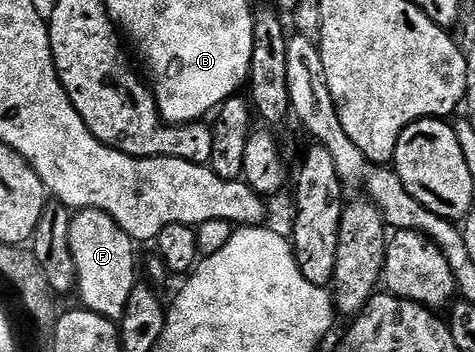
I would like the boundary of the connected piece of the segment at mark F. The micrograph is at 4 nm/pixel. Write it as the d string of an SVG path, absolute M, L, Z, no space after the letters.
M77 211L70 221L70 253L77 270L76 294L81 294L80 306L102 315L104 319L120 321L127 301L138 282L137 263L133 260L135 244L117 222L102 211Z

